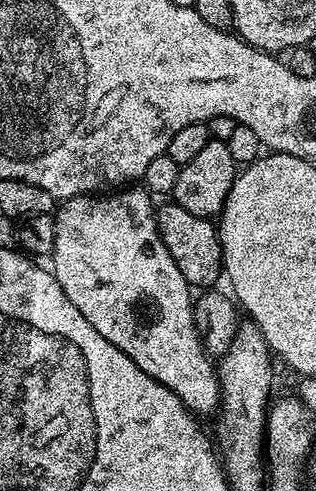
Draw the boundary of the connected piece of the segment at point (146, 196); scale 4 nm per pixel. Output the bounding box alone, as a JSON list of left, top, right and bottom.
[51,186,221,413]

